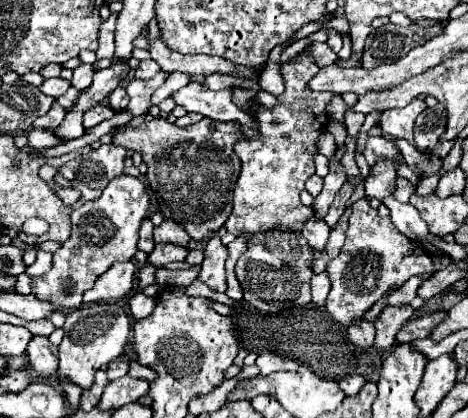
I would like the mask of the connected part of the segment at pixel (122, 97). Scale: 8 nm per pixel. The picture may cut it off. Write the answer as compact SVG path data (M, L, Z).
M116 87L116 89L110 93L108 101L110 101L110 107L112 107L114 111L124 109L124 107L128 105L128 93L126 93L126 89L124 89L124 87Z

